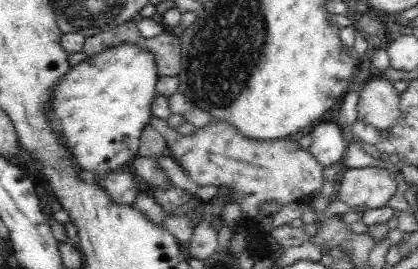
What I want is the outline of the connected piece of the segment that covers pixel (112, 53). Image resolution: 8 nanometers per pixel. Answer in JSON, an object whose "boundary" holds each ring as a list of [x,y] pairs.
{"boundary":[[[119,43],[76,64],[53,93],[49,120],[65,140],[80,171],[95,171],[97,181],[107,171],[128,165],[138,156],[140,137],[153,121],[159,72],[153,54],[136,43]]]}

